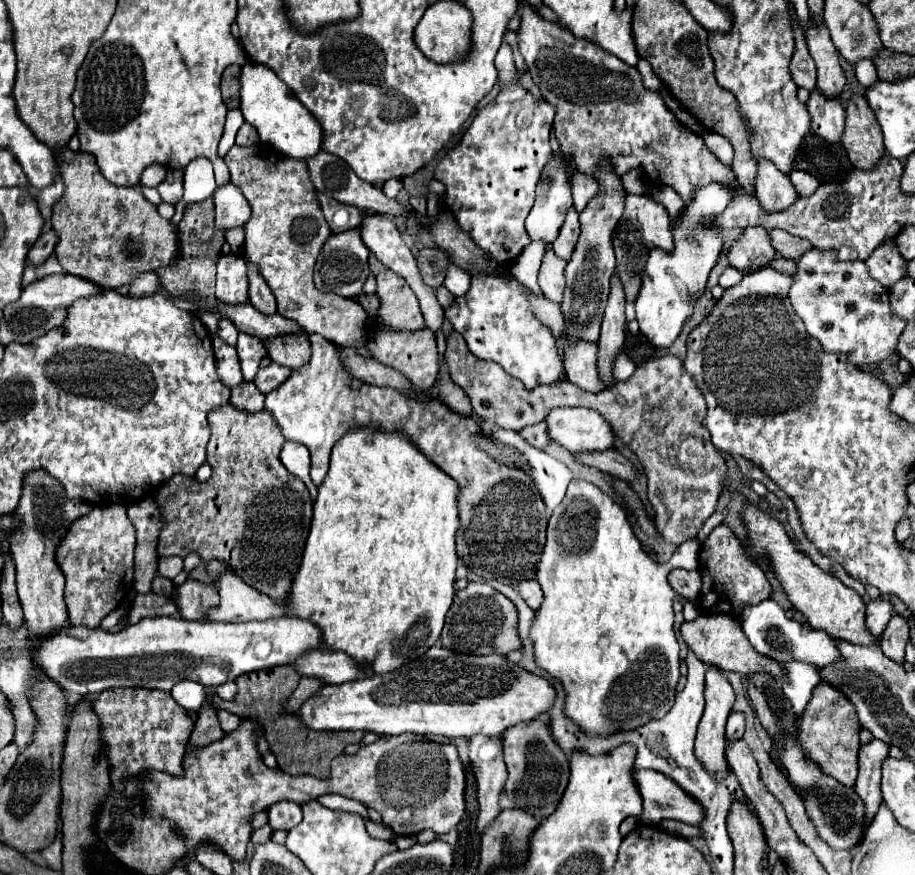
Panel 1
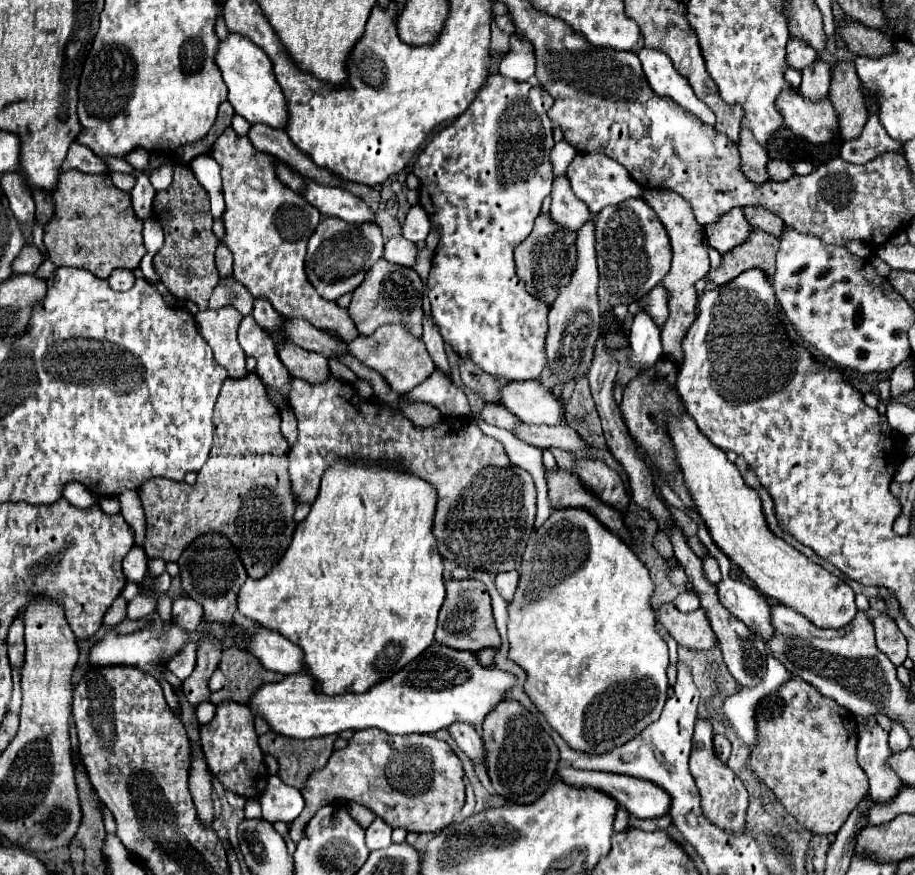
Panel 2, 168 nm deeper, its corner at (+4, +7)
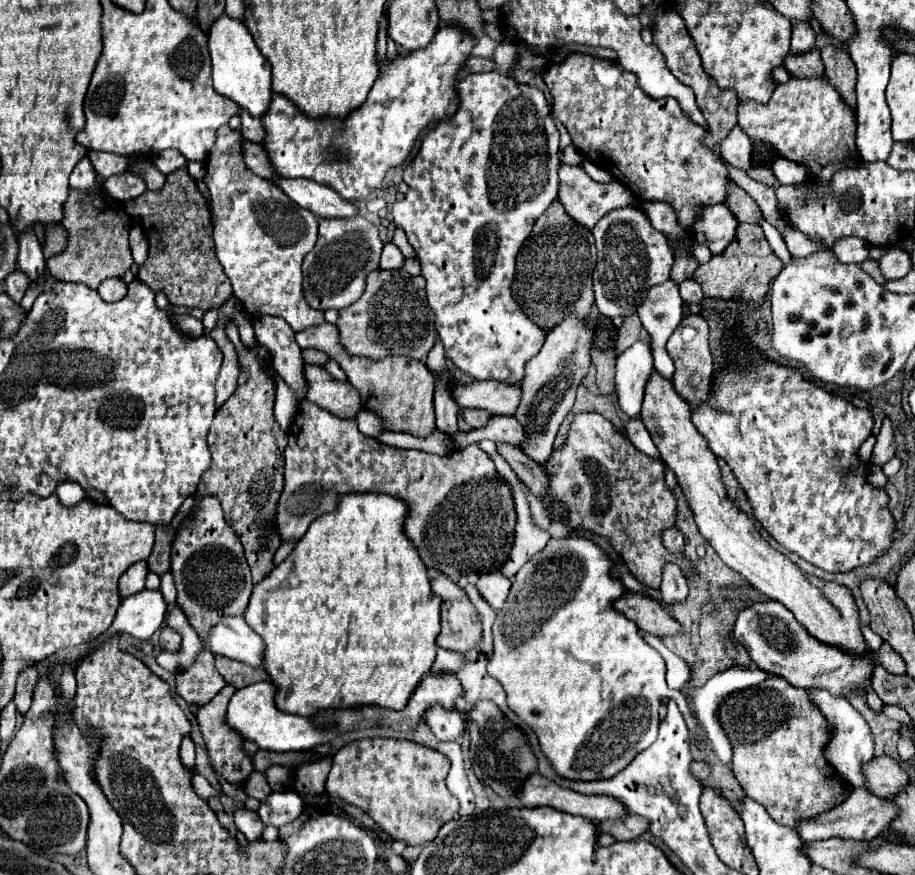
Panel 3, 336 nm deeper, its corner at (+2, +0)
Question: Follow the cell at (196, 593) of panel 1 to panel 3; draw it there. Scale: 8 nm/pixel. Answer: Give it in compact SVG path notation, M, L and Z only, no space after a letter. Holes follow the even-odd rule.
M162 626L162 634L160 634L160 648L164 652L178 652L180 650L180 634L176 634L174 630L170 630L168 626Z

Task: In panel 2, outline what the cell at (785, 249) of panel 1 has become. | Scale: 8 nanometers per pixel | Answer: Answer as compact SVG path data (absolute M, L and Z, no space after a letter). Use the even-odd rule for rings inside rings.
M748 207L744 209L744 215L746 219L750 221L750 225L754 225L756 229L762 229L764 233L770 233L774 237L782 237L784 235L784 221L778 219L774 213L766 211L766 209L754 209L754 207Z

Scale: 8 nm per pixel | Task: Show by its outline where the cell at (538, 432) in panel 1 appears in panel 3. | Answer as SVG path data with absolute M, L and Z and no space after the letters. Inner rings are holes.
M472 408L462 410L462 416L464 416L464 420L466 420L466 424L470 428L482 428L488 422L488 418L490 418L488 412L484 412L484 410L472 410Z

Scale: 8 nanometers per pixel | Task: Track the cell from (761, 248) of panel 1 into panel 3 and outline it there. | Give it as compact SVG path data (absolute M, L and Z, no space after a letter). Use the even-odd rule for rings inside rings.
M712 204L700 208L696 224L692 224L690 228L690 234L696 244L704 242L704 246L712 254L720 254L732 242L736 226L738 220L732 216L726 204Z

